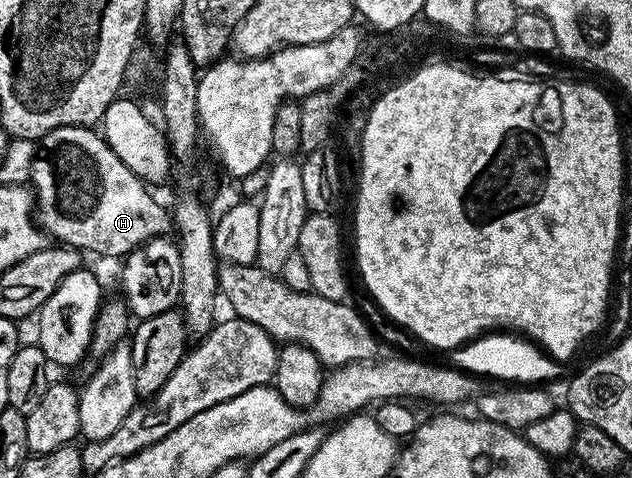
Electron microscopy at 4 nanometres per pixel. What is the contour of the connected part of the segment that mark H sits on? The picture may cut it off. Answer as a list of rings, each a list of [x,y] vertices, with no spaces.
[[[57,127],[42,136],[38,142],[30,182],[35,188],[35,211],[39,227],[50,237],[67,247],[88,250],[108,258],[124,258],[133,249],[156,236],[169,235],[173,219],[169,211],[156,202],[148,192],[145,181],[124,166],[122,157],[108,147],[105,137],[95,129],[84,127]]]

